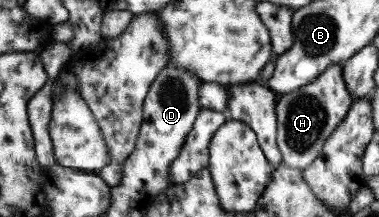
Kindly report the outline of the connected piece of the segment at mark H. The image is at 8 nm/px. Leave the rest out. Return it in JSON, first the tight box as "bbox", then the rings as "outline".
{"bbox":[275,65,352,169],"outline":[[[329,65],[316,79],[299,87],[297,90],[277,96],[275,103],[276,144],[281,153],[281,163],[290,168],[306,169],[313,159],[321,152],[323,141],[329,138],[330,132],[344,119],[352,99],[342,79],[342,70],[339,65]]]}

